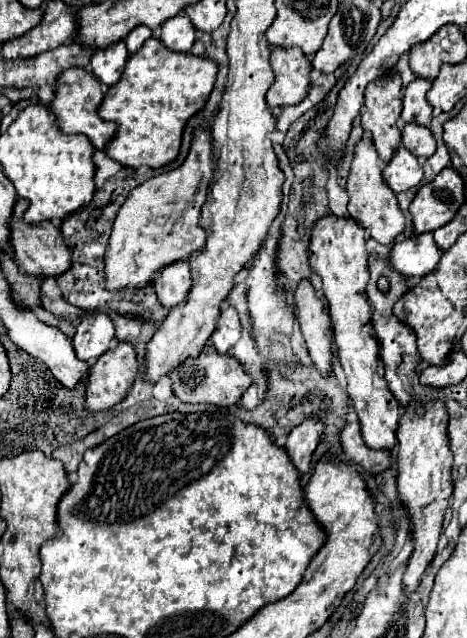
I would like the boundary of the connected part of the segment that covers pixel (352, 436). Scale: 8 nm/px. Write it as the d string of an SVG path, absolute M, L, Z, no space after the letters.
M346 422L344 428L340 430L340 444L342 450L346 454L346 458L358 466L362 466L368 472L382 472L390 466L392 454L386 450L376 452L376 460L374 460L374 450L368 448L362 442L360 436L360 424L358 422Z

